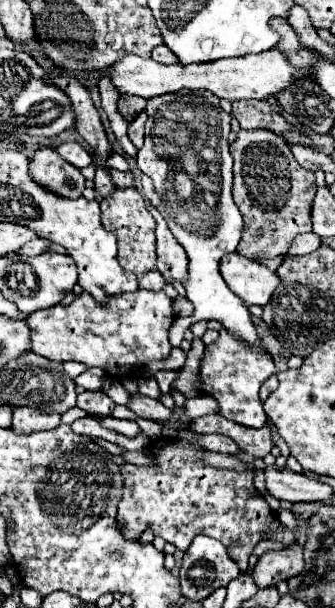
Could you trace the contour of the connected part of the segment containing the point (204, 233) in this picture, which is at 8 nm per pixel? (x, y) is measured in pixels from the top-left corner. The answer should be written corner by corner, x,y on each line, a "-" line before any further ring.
178,91
178,93
150,97
144,111
148,115
148,121
146,121
144,147
138,151
138,169
152,179
154,191
160,197
158,211
166,219
176,241
186,249
188,279
184,283
184,289
186,289
186,297
196,309
192,319
194,321
202,321
202,319
220,321
222,327
226,331
232,331
232,335
240,339
244,345
266,351
262,339
258,337
252,325
250,311
246,309
244,301
228,289
228,285
224,283
218,271
218,263
222,255
236,251
236,245
244,229
242,215
232,199
232,155
228,149
232,117
226,111
222,111
220,99
216,95
210,95
208,91

